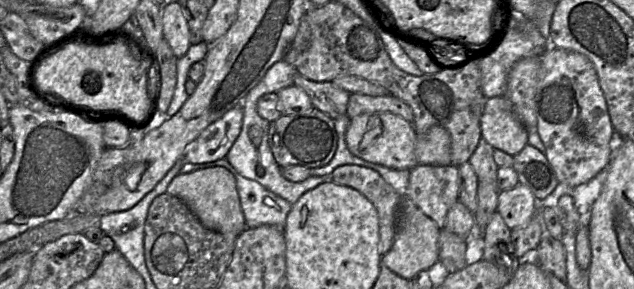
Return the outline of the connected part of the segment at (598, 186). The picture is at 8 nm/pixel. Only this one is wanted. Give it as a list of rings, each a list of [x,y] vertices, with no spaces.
[[[608,167],[601,170],[590,181],[573,188],[567,188],[563,195],[570,195],[580,214],[579,227],[589,226],[593,203],[599,197],[608,175]]]

